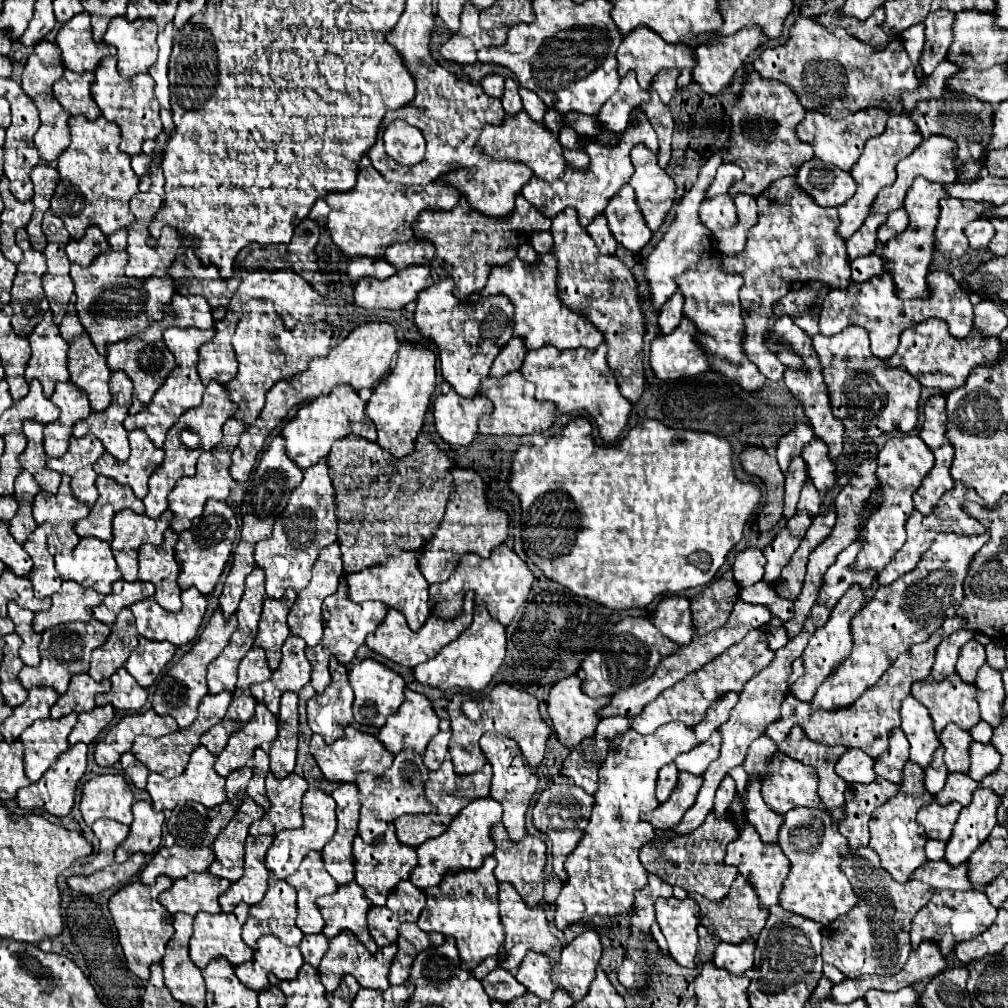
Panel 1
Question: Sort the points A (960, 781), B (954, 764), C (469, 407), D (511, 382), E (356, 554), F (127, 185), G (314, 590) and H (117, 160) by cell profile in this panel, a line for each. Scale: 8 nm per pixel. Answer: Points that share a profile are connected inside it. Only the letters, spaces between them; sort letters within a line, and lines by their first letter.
A
B
C
D
E
F H
G

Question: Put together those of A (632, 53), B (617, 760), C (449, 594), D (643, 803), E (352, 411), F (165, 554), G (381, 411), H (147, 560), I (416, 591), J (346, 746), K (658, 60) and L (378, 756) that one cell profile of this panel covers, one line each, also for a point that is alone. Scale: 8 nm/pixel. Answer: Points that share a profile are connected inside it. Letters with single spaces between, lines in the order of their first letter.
A K
B D
C
E
F H
G
I
J L

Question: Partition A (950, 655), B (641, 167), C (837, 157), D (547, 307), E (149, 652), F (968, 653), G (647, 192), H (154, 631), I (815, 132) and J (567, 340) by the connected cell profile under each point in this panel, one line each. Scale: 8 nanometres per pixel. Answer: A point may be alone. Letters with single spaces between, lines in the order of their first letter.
A
B G
C I
D J
E
F
H

